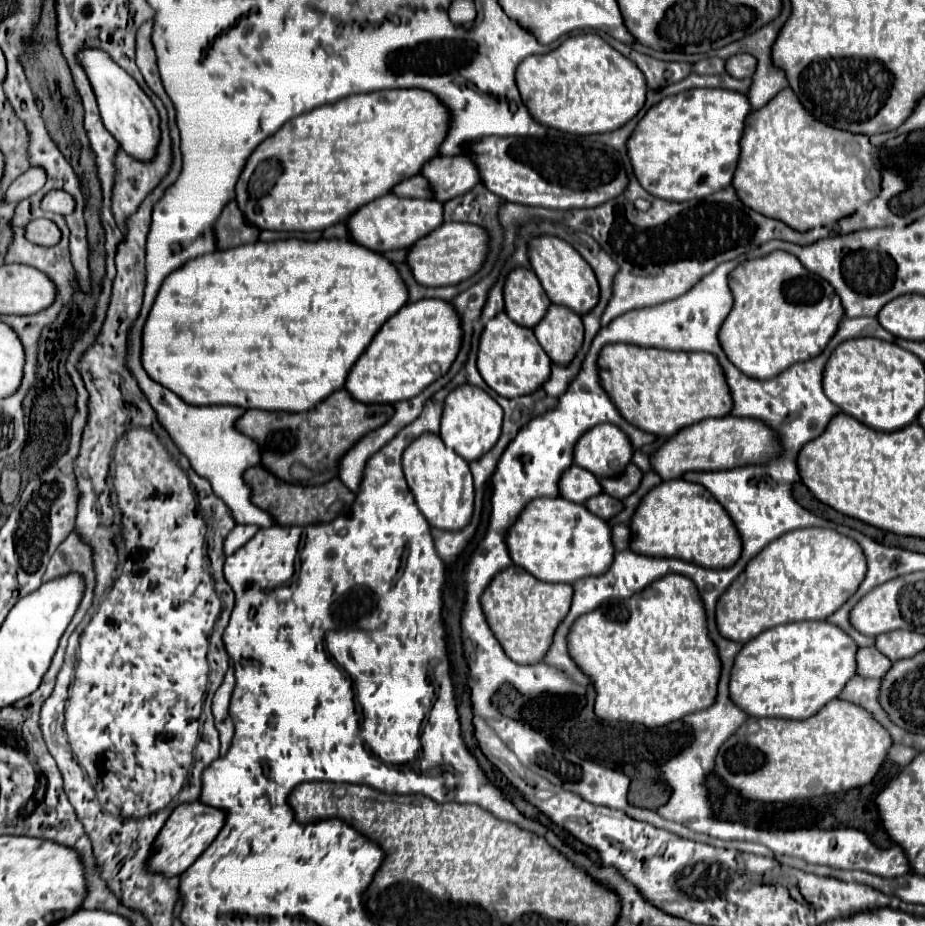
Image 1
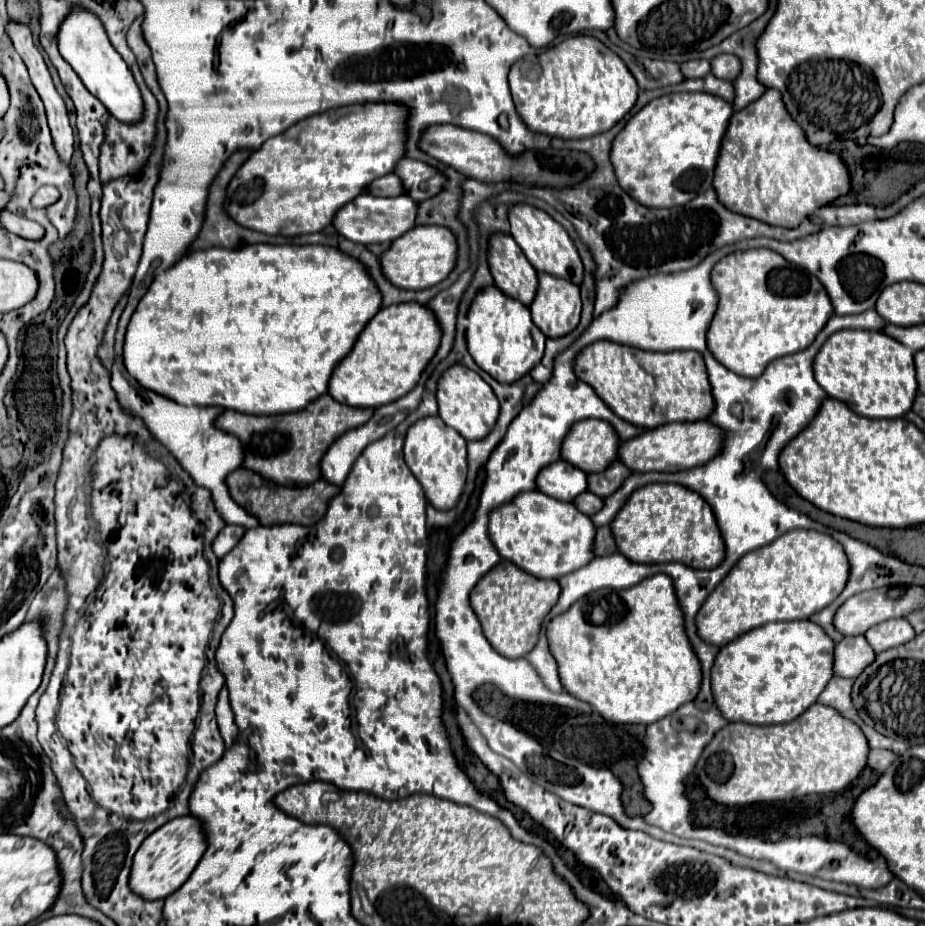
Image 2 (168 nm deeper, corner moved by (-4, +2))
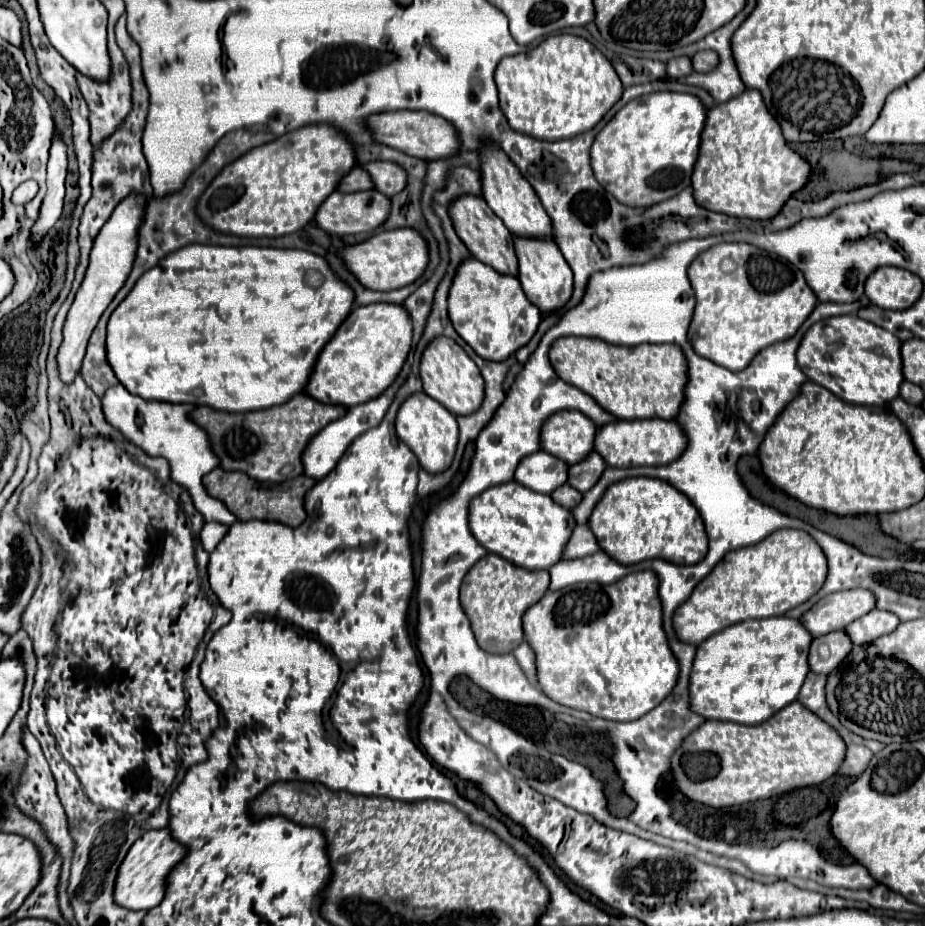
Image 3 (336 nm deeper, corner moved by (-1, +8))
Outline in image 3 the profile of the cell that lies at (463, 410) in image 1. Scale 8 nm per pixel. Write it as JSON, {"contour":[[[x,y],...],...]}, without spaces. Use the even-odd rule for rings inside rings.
{"contour":[[[438,337],[426,347],[420,363],[420,379],[424,383],[424,393],[436,399],[452,415],[472,415],[484,401],[484,379],[476,363],[448,337]]]}

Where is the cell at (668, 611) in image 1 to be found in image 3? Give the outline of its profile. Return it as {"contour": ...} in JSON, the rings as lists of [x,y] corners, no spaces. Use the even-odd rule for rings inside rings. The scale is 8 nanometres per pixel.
{"contour":[[[638,571],[638,573],[630,573],[624,579],[610,583],[610,585],[598,585],[598,583],[578,583],[578,585],[570,585],[564,587],[560,591],[548,591],[536,605],[532,605],[526,613],[524,613],[524,633],[528,643],[532,645],[534,653],[536,653],[536,667],[538,667],[538,683],[540,689],[550,697],[556,699],[558,703],[572,707],[572,709],[582,709],[592,713],[594,717],[602,717],[608,721],[634,721],[640,719],[642,715],[646,715],[648,711],[652,711],[656,705],[660,705],[676,687],[678,681],[678,661],[668,645],[668,637],[664,633],[662,627],[662,603],[660,603],[660,595],[658,595],[658,575],[654,571]]]}

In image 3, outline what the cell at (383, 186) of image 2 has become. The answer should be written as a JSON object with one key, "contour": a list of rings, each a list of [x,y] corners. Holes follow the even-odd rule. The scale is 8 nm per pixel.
{"contour":[[[362,167],[352,169],[352,173],[348,173],[348,177],[344,177],[344,181],[340,181],[338,185],[340,193],[354,193],[354,191],[368,191],[368,189],[374,189],[374,183],[372,183],[370,173]]]}

